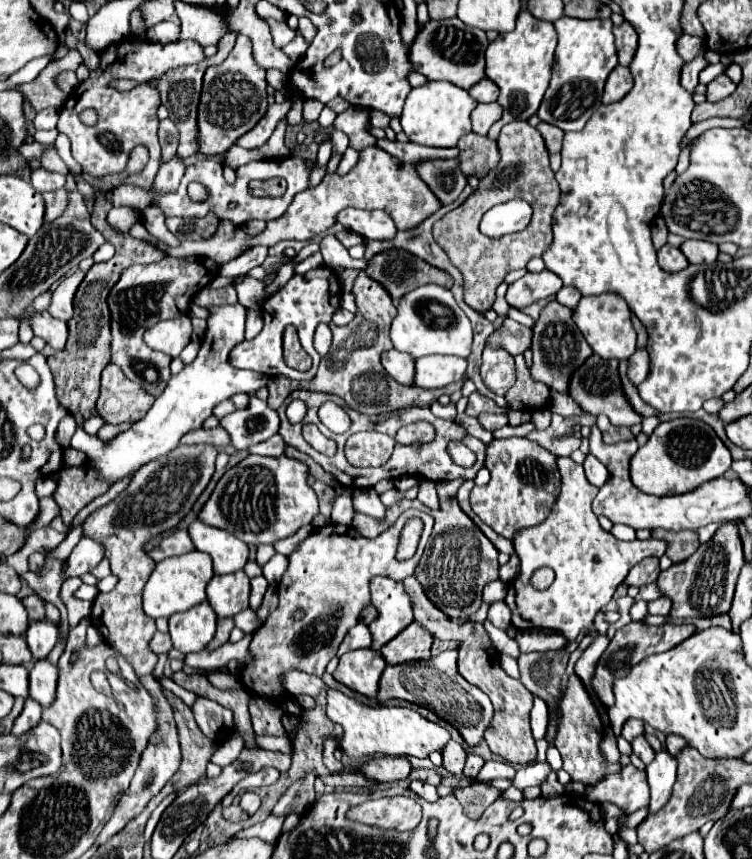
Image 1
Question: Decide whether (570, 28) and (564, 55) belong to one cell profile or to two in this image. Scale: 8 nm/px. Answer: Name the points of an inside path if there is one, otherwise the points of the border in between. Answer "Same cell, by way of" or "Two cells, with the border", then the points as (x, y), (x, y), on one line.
Same cell, by way of (567, 42)

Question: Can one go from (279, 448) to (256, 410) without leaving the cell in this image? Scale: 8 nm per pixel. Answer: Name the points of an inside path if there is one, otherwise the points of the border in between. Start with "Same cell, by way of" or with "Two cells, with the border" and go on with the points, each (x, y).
Two cells, with the border (248, 449), (251, 448), (253, 445), (269, 440), (273, 435), (278, 434)

